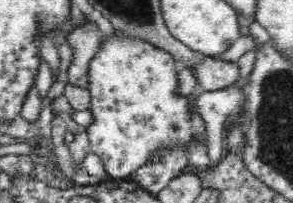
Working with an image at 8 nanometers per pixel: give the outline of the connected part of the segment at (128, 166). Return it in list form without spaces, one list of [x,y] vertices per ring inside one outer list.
[[[116,31],[114,37],[109,37],[109,36],[104,37],[104,45],[101,46],[101,53],[98,54],[98,56],[96,58],[94,58],[92,65],[90,66],[90,71],[89,71],[89,85],[87,86],[87,89],[90,91],[90,94],[91,94],[91,103],[90,103],[89,109],[93,112],[95,123],[92,123],[89,127],[86,128],[86,133],[89,136],[89,141],[90,141],[91,147],[92,147],[92,153],[97,154],[102,159],[102,162],[103,162],[103,165],[105,168],[105,172],[107,172],[107,174],[111,174],[111,176],[113,176],[114,179],[124,178],[128,174],[135,173],[136,169],[139,166],[142,166],[142,164],[144,164],[144,162],[146,162],[146,160],[148,160],[148,156],[152,156],[152,152],[156,152],[156,150],[158,150],[158,148],[160,148],[160,146],[176,146],[176,144],[186,144],[186,149],[187,149],[187,143],[194,136],[196,138],[198,138],[204,144],[204,123],[202,123],[202,118],[200,118],[198,116],[198,111],[196,110],[196,106],[194,106],[193,108],[189,107],[190,101],[193,101],[193,104],[194,104],[194,100],[192,100],[191,94],[182,96],[182,95],[178,95],[178,93],[176,93],[176,84],[178,84],[178,77],[176,77],[177,70],[178,70],[178,66],[175,63],[174,58],[172,58],[172,56],[170,54],[163,52],[163,50],[156,49],[156,47],[146,43],[146,41],[144,41],[142,39],[134,39],[132,37],[128,37],[122,31]]]

